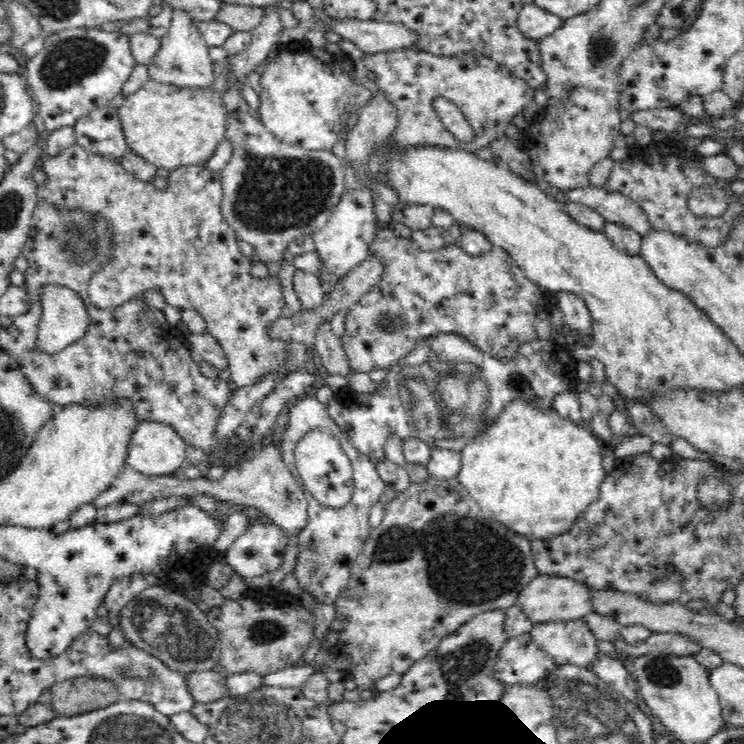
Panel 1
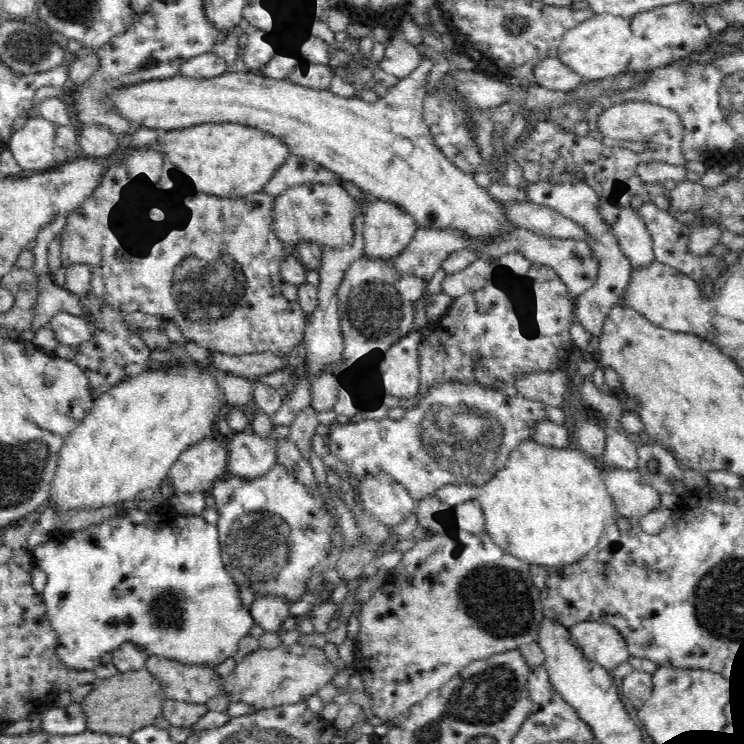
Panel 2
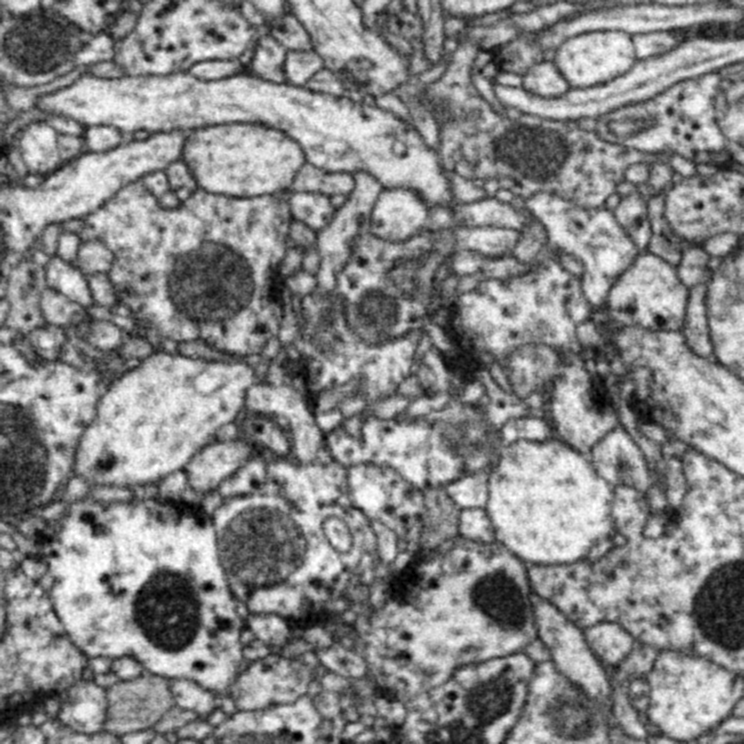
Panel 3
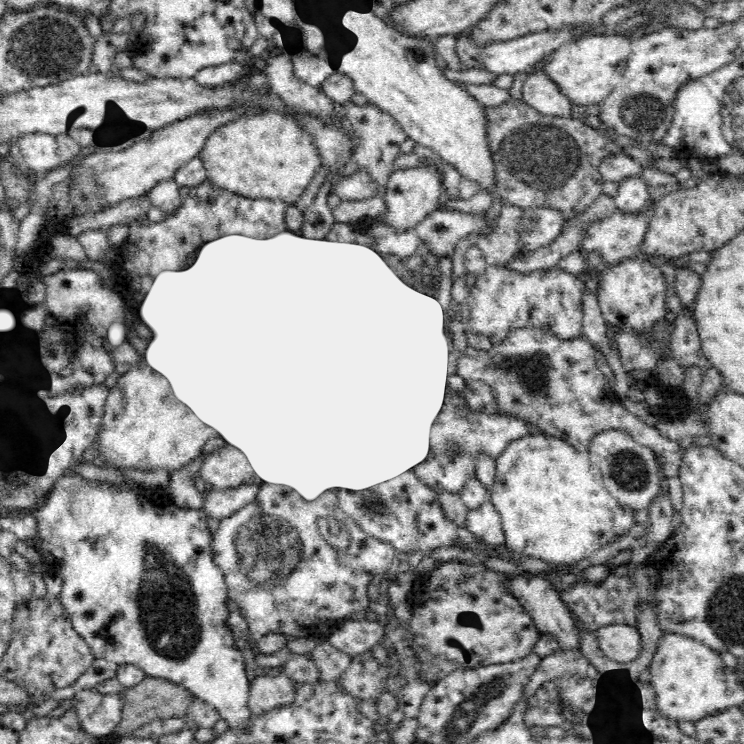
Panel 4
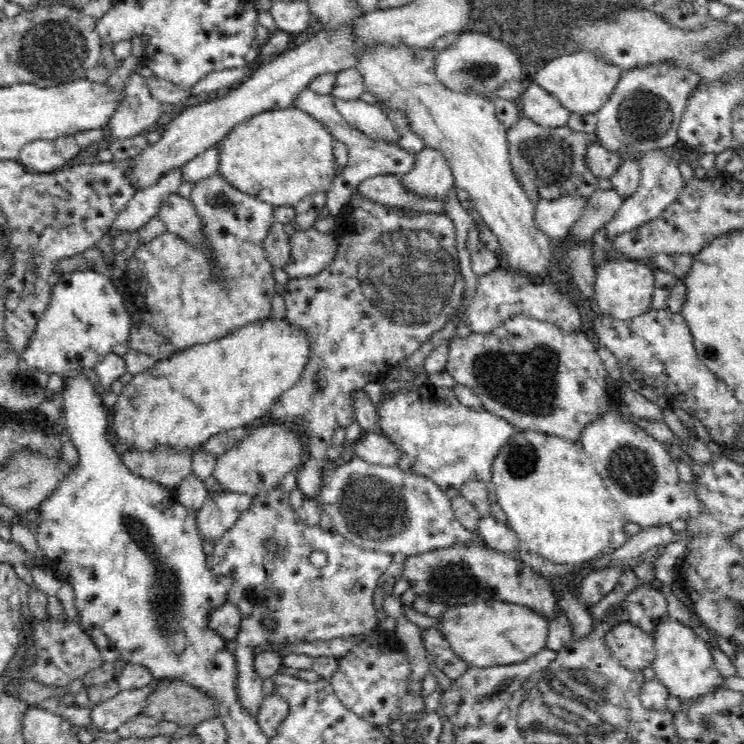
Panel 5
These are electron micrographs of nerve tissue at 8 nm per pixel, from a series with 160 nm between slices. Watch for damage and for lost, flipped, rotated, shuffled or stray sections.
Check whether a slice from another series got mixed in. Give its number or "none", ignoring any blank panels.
none

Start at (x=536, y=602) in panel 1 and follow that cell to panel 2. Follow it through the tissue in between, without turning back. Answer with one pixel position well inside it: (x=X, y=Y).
(x=601, y=643)

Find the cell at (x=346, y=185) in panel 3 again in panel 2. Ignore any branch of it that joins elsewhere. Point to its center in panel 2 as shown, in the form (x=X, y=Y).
(x=297, y=171)

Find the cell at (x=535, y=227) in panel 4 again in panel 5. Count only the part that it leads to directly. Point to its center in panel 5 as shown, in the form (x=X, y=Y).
(x=555, y=218)

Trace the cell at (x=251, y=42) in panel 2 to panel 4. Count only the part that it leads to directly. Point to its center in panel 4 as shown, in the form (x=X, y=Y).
(x=279, y=74)

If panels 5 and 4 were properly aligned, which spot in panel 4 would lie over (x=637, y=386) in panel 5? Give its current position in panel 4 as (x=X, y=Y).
(x=637, y=386)

